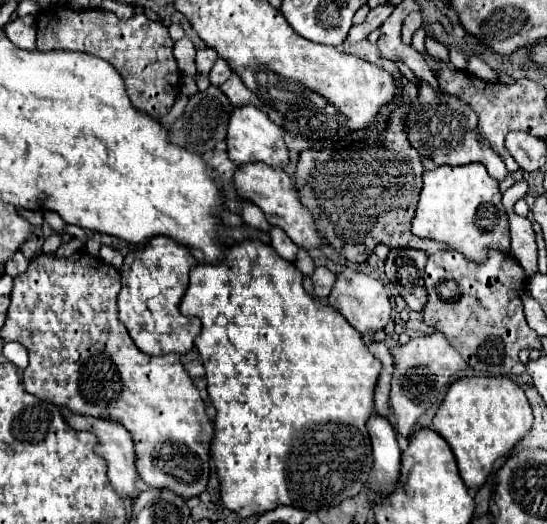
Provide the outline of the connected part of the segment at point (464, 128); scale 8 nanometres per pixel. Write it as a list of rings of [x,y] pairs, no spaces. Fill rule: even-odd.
[[[425,81],[419,85],[417,99],[411,101],[411,109],[405,119],[405,131],[411,147],[419,151],[421,157],[431,159],[435,165],[455,167],[455,165],[467,165],[467,163],[483,163],[491,173],[491,177],[495,177],[497,181],[503,181],[507,175],[513,175],[517,181],[523,177],[521,171],[509,173],[503,159],[481,137],[477,129],[477,115],[465,101],[441,91],[433,91]]]

